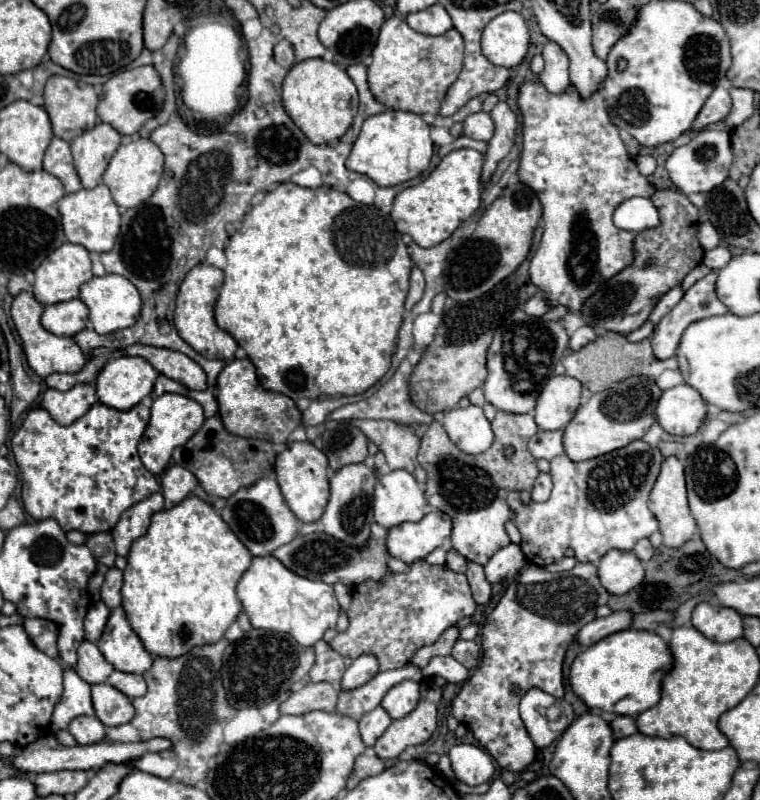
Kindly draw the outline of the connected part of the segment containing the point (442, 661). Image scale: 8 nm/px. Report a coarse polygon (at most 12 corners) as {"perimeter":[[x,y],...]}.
{"perimeter":[[435,656],[423,678],[443,676],[451,684],[467,680],[469,672],[453,656]]}

